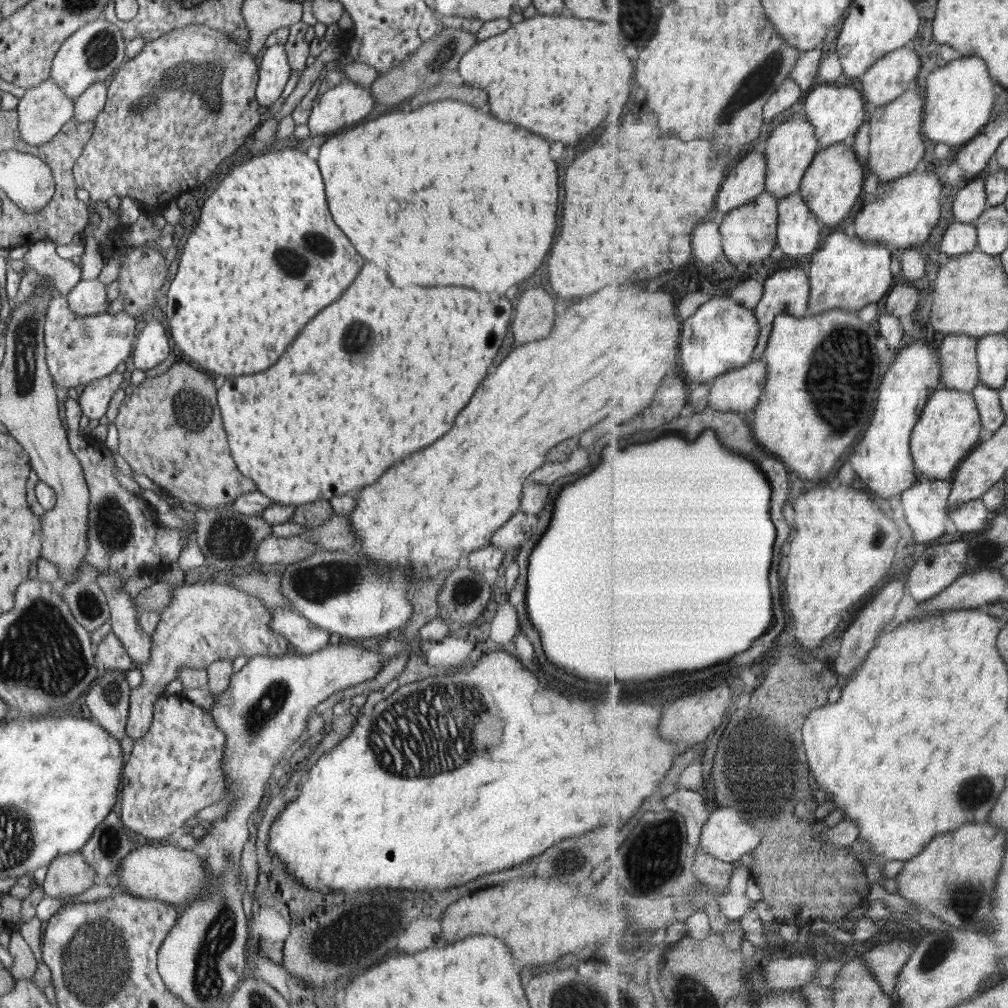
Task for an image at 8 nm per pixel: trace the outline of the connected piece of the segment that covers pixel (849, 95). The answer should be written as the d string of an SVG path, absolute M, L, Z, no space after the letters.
M826 82L811 92L807 98L805 110L809 120L817 126L817 135L824 149L852 138L860 130L860 126L864 126L864 120L868 118L864 92L862 94L858 88L849 85L838 87L833 82Z

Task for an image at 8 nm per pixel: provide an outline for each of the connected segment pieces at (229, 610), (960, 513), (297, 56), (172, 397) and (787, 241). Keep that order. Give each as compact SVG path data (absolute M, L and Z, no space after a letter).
M210 580L197 582L194 585L184 585L172 590L170 602L165 609L160 611L157 627L151 636L150 661L148 664L142 664L140 667L144 675L144 680L138 688L131 689L129 715L125 728L125 734L127 736L130 736L130 738L136 741L148 732L153 719L155 700L165 693L166 685L177 678L177 674L182 667L208 668L216 661L216 654L212 656L210 648L214 652L218 652L218 658L220 658L220 654L222 654L222 646L220 644L222 642L220 642L220 638L216 638L216 634L220 632L220 628L226 622L224 616L236 616L236 620L240 618L242 632L250 632L250 646L246 646L246 648L250 648L250 657L260 655L266 657L283 657L287 655L286 652L292 652L287 638L269 628L271 609L257 596L244 593L244 591L238 591L238 589L234 589L232 584L218 584Z
M983 498L971 500L956 510L951 510L951 519L961 532L984 530L990 524L990 520L994 522L998 516L996 512L992 512Z
M308 10L306 20L300 19L296 24L289 28L289 38L284 44L287 52L288 64L291 72L303 72L307 66L306 61L310 56L310 43L306 42L307 32L312 32L312 27L316 24L312 12Z
M184 360L176 361L163 375L149 378L146 377L137 387L134 386L131 394L126 396L119 408L119 413L115 419L115 425L119 432L117 450L126 460L128 466L131 466L135 472L148 476L148 478L158 484L170 497L178 498L180 501L184 500L184 502L190 502L190 504L195 504L199 507L201 507L201 504L206 504L206 498L208 498L208 496L206 496L206 492L202 492L202 488L200 488L200 492L196 492L196 490L194 490L194 486L198 484L198 462L200 462L200 466L210 468L210 470L208 470L208 476L216 476L216 478L208 478L208 480L210 480L212 484L216 482L214 486L222 486L222 492L218 492L218 494L228 494L228 498L226 498L226 500L234 500L234 498L238 495L243 495L257 490L256 483L250 477L243 475L238 470L235 460L232 456L230 456L228 442L226 442L226 432L224 432L224 428L222 428L222 420L220 420L220 410L218 410L218 406L216 406L216 388L214 388L214 380L212 380L208 374L200 372L200 368L198 368L198 370L194 370L190 364L184 364Z
M801 192L781 199L779 242L784 252L792 257L816 254L824 238L820 221Z

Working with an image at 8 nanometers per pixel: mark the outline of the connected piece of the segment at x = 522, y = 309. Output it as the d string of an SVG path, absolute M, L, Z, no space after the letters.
M532 288L524 292L512 320L516 342L526 344L546 338L555 324L554 314L554 298L546 290Z

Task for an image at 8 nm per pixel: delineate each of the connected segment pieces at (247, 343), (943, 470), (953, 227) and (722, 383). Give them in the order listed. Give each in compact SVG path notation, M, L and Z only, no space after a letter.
M272 148L264 153L264 156L256 156L240 166L236 166L214 190L214 194L204 202L202 206L202 216L200 222L196 224L194 232L190 234L185 242L184 251L180 256L179 267L176 276L170 284L166 300L166 314L172 338L176 340L178 348L190 356L198 366L202 368L212 368L210 372L222 374L222 376L244 376L244 374L254 374L270 368L276 364L276 360L286 352L286 348L294 342L298 332L328 304L338 300L342 292L352 284L352 280L358 276L360 268L364 266L364 258L354 250L346 234L334 224L328 206L326 206L326 196L324 196L324 182L318 170L316 160L308 158L308 154L300 150Z
M943 386L933 394L913 436L913 455L923 477L953 479L963 462L982 443L984 420L973 392Z
M955 220L944 231L940 252L949 258L980 250L979 230L975 223Z
M754 360L744 368L738 368L719 376L711 384L711 407L720 411L753 413L763 401L769 383L769 364L763 360Z

